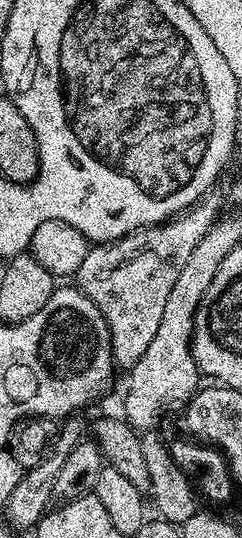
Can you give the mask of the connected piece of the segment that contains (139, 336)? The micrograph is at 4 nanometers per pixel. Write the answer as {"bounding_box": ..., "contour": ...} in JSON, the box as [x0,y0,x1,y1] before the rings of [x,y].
{"bounding_box":[76,192,223,367],"contour":[[[214,192],[204,195],[175,218],[157,226],[145,226],[114,242],[91,245],[88,256],[84,256],[76,285],[100,308],[110,329],[110,347],[119,367],[134,366],[148,352],[148,344],[152,344],[164,317],[164,304],[168,304],[168,296],[188,256],[192,256],[196,244],[204,240],[223,213],[222,202],[216,195]]]}

